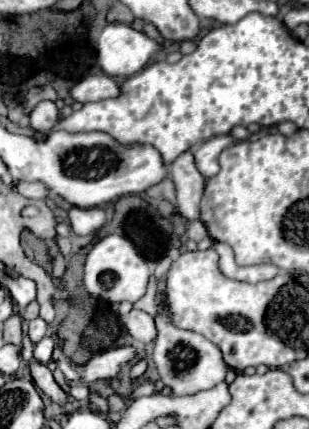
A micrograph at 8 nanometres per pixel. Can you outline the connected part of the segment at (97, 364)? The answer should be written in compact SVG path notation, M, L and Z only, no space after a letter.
M123 345L115 349L107 349L103 353L93 355L85 365L75 365L81 371L83 381L93 383L97 379L111 379L115 377L123 365L139 359L137 345Z

